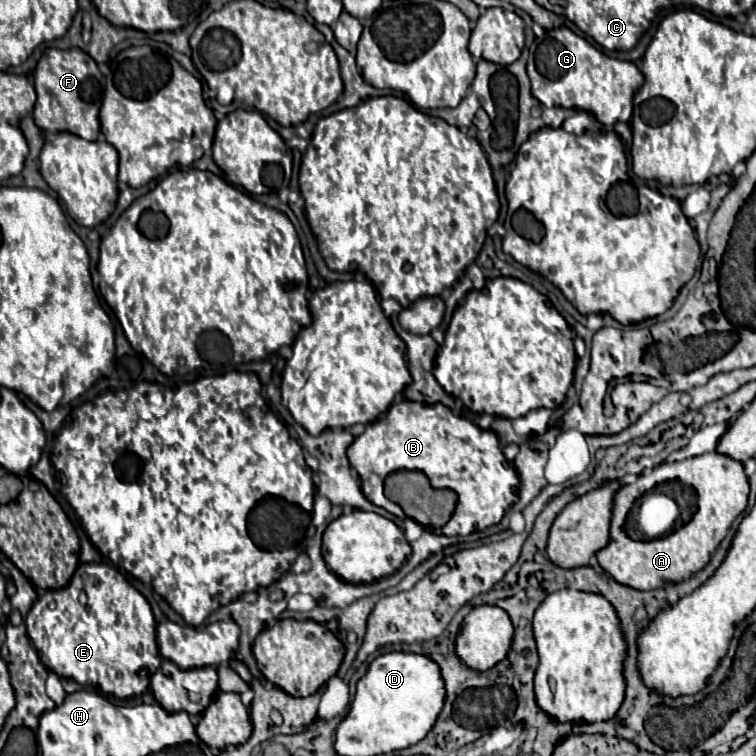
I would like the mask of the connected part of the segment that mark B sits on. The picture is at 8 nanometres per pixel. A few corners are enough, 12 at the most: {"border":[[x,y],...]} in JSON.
{"border":[[392,404],[348,448],[360,488],[424,472],[458,502],[444,536],[502,520],[518,474],[446,406]]}

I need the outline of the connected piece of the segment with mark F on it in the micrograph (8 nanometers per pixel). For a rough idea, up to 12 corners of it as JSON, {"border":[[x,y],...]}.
{"border":[[80,48],[42,54],[34,120],[100,134],[102,74]]}

